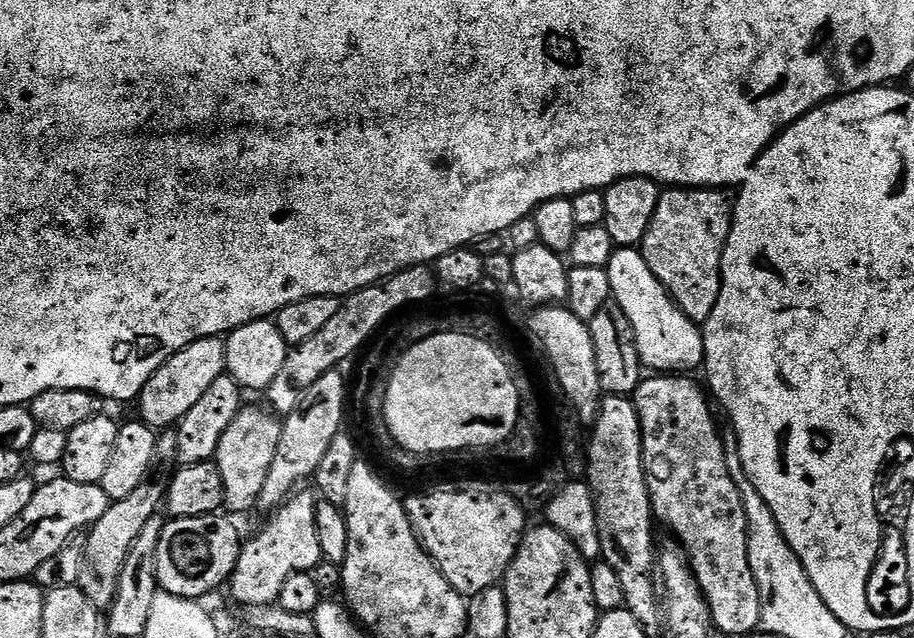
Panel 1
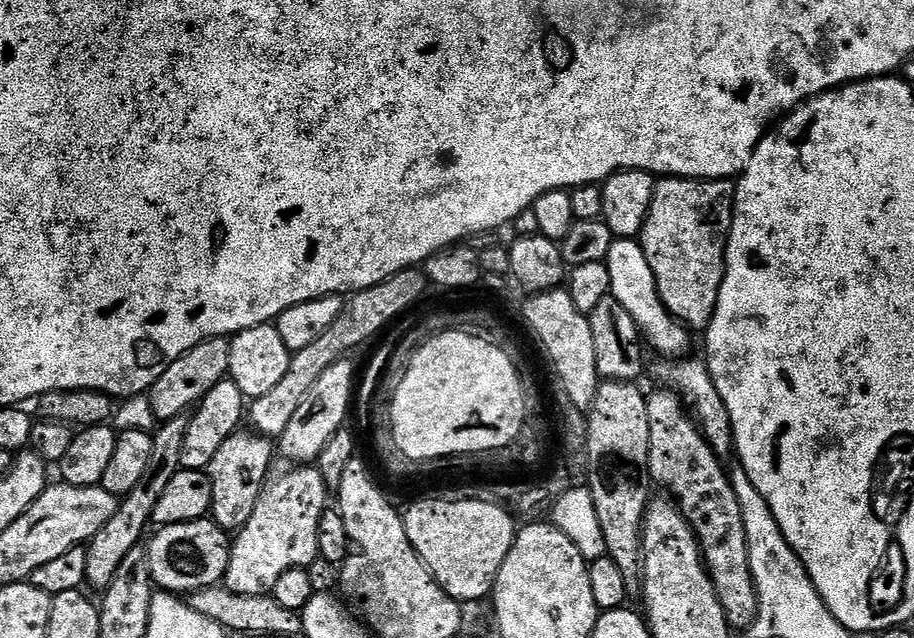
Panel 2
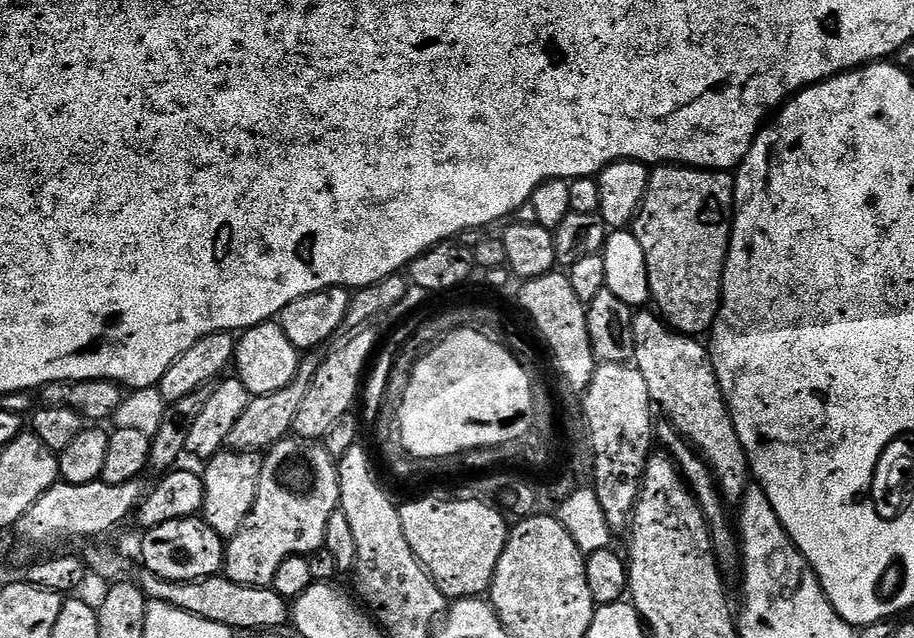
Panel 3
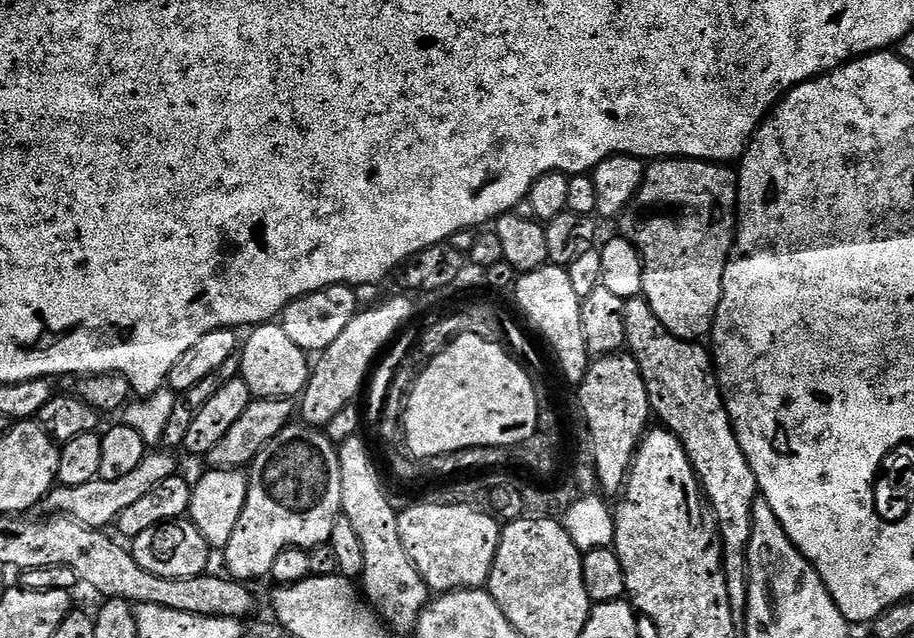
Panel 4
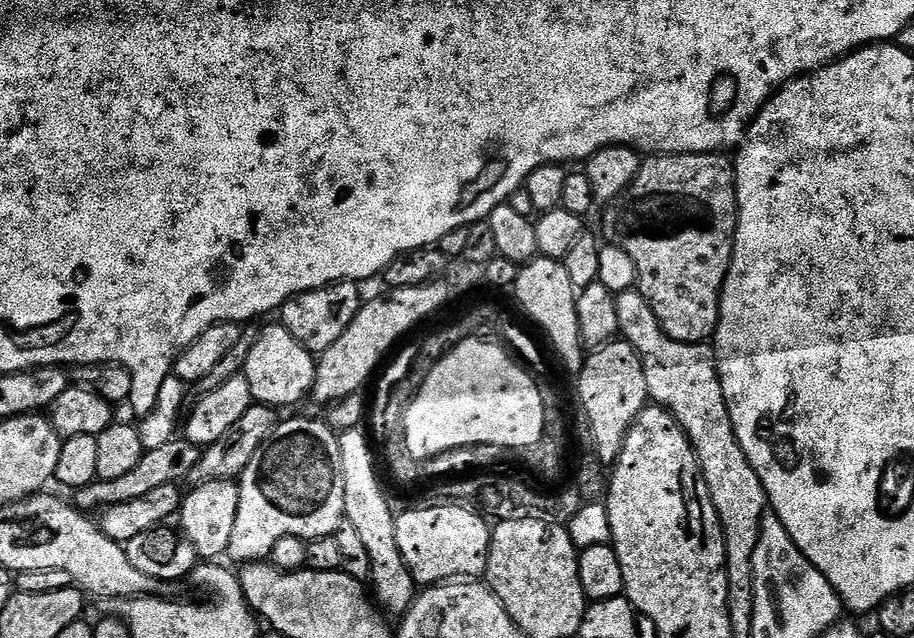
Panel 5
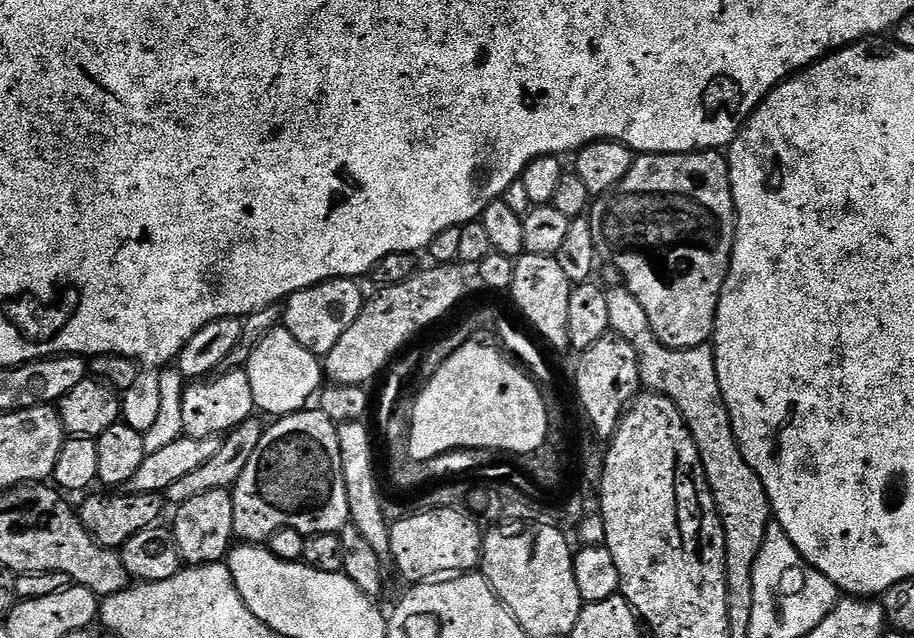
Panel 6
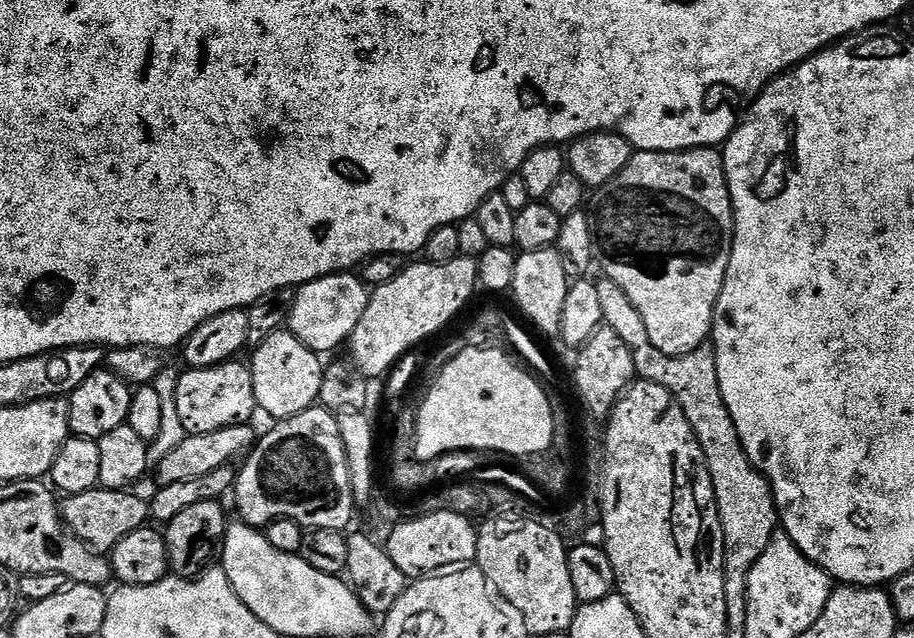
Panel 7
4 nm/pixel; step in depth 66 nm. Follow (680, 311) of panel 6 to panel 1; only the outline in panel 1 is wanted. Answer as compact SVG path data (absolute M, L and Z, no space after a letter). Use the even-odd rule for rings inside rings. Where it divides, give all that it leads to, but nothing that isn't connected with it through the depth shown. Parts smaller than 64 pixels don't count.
M669 187L661 191L658 210L654 210L654 218L650 222L650 230L646 230L642 251L643 263L654 275L664 283L664 288L672 293L672 299L680 305L682 311L690 319L703 322L710 318L714 306L718 302L718 294L722 286L722 254L732 229L733 201L728 200L729 193L719 188L681 188Z

